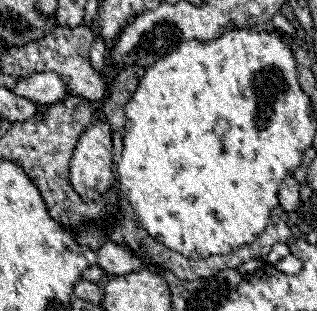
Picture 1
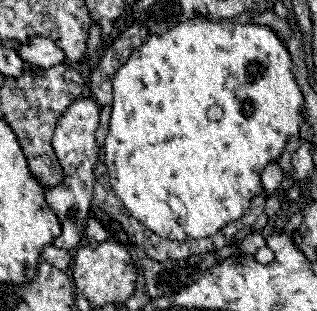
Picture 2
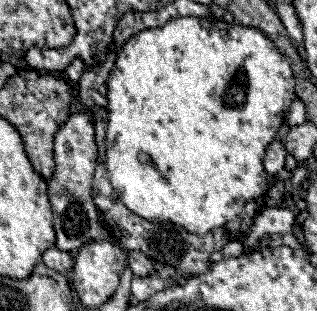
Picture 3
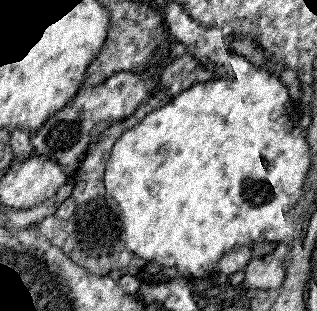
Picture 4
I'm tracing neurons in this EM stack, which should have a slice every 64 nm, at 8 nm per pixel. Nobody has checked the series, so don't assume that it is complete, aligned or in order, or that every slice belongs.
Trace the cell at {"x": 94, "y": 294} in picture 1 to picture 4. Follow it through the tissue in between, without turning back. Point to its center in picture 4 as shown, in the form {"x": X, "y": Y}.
{"x": 21, "y": 145}

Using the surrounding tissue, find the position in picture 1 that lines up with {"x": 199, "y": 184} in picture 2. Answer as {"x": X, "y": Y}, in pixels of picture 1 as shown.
{"x": 217, "y": 201}

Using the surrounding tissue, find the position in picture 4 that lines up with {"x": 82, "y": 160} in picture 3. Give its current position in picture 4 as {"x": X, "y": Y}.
{"x": 116, "y": 108}

